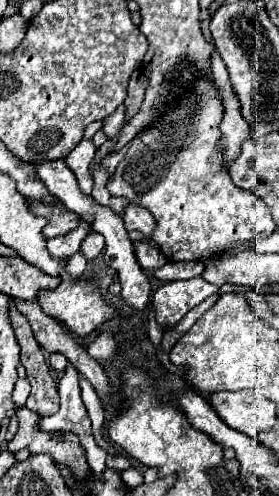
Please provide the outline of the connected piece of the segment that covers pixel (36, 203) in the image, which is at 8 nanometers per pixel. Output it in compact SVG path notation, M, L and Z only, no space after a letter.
M27 199L27 207L35 215L41 215L49 221L43 231L45 239L65 235L81 223L81 215L73 215L63 203L53 203L53 207L45 207L45 203L41 203L41 199Z

